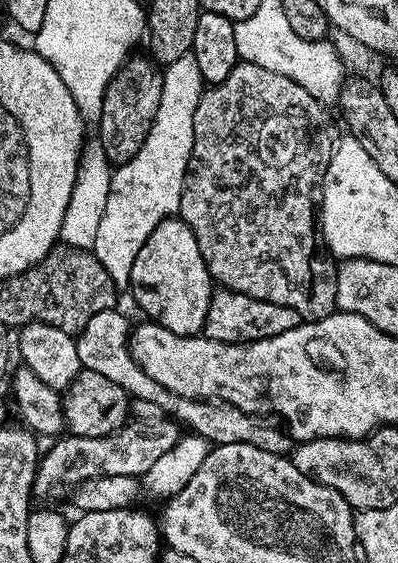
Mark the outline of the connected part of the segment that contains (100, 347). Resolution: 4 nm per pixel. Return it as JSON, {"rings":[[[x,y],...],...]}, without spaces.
{"rings":[[[108,308],[90,318],[89,323],[76,337],[77,354],[80,367],[97,372],[98,375],[112,380],[125,391],[128,397],[147,402],[160,410],[160,413],[174,418],[192,433],[202,436],[212,445],[249,443],[261,451],[283,454],[286,446],[290,445],[290,437],[284,429],[272,421],[255,417],[233,408],[227,403],[205,402],[195,398],[177,397],[175,393],[163,388],[157,380],[145,374],[144,370],[132,359],[130,352],[131,323],[118,309]]]}

